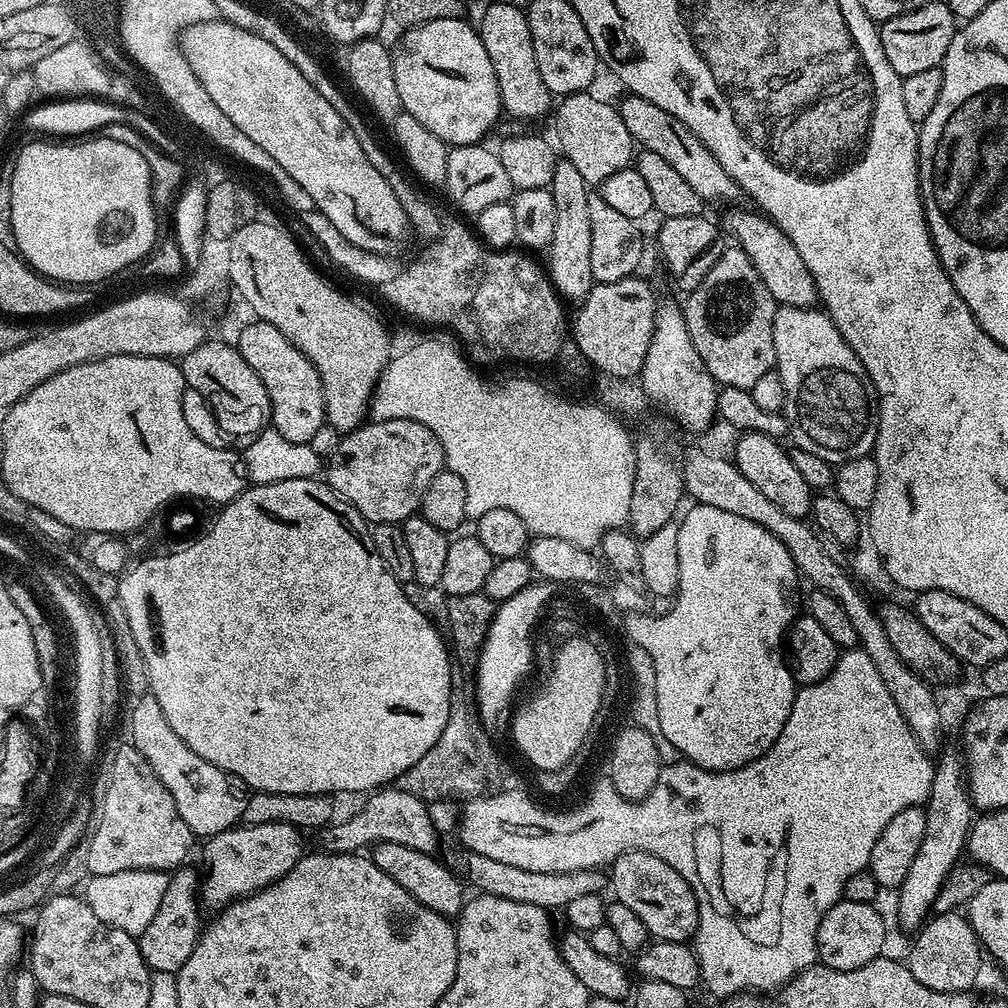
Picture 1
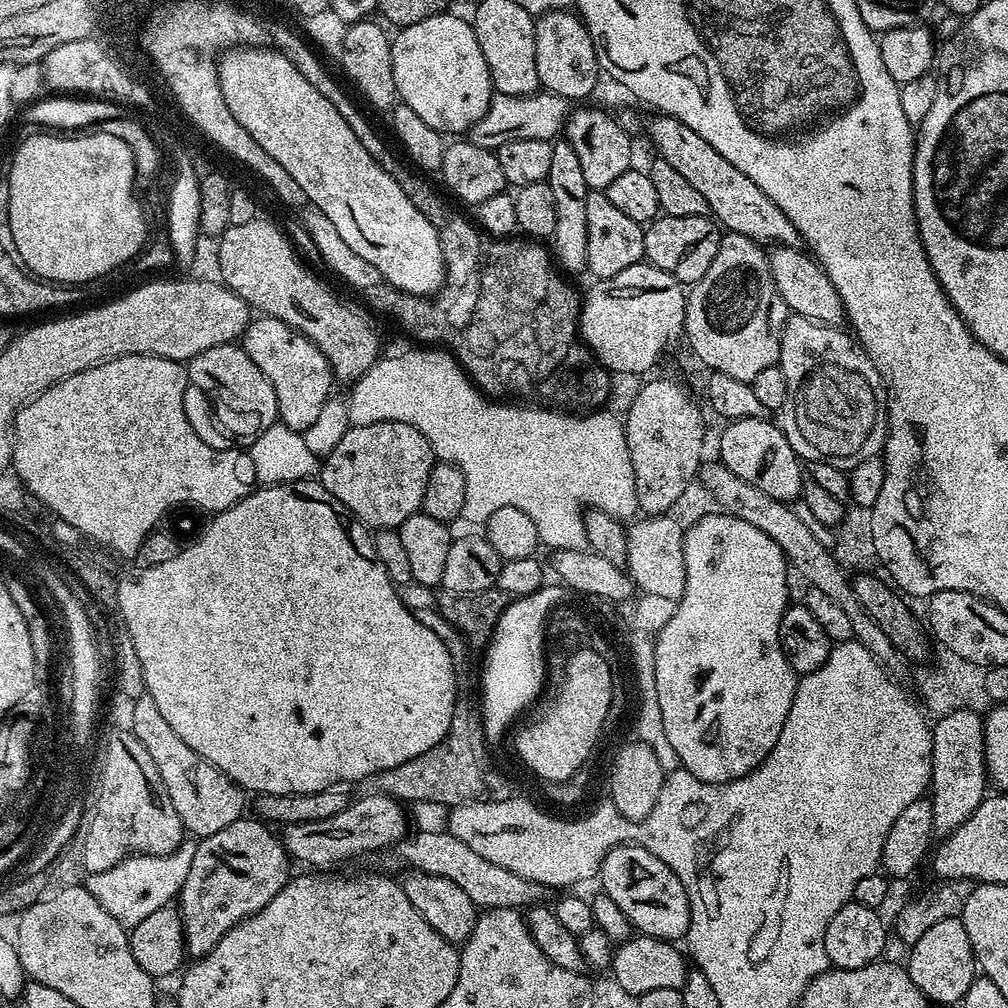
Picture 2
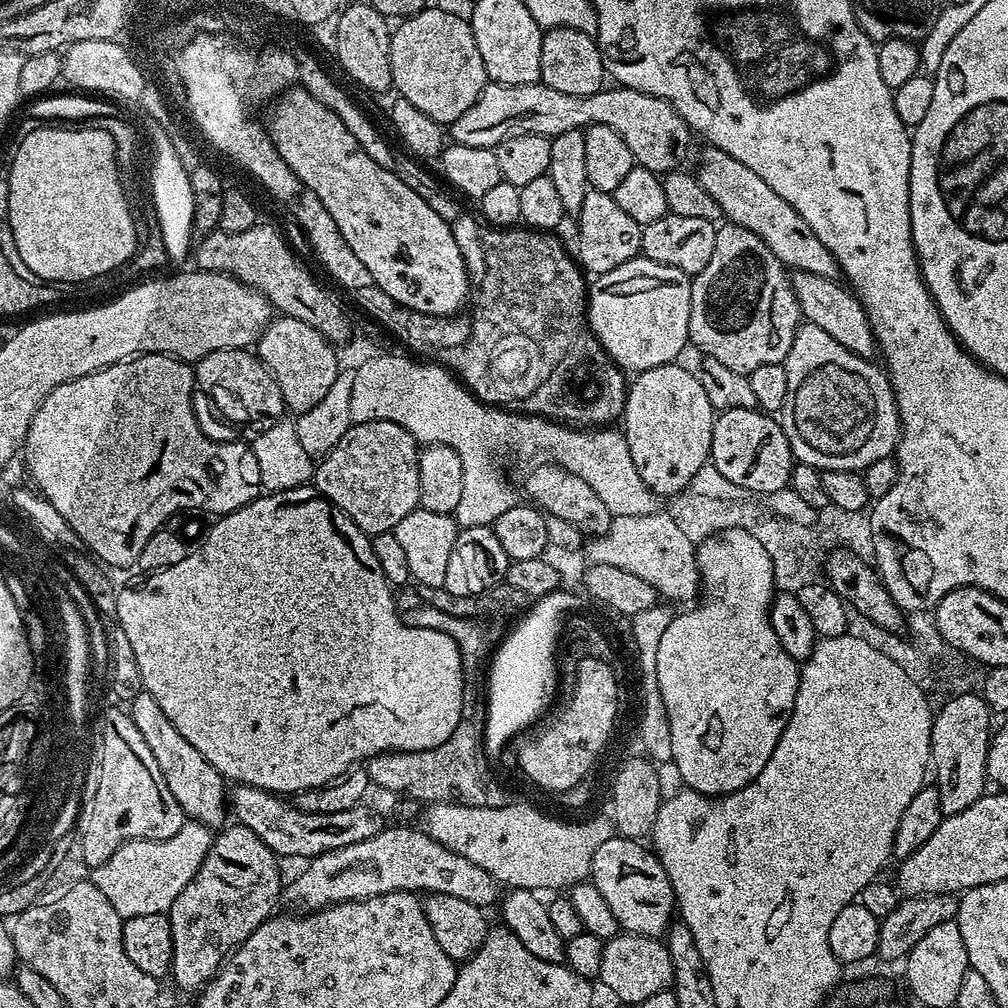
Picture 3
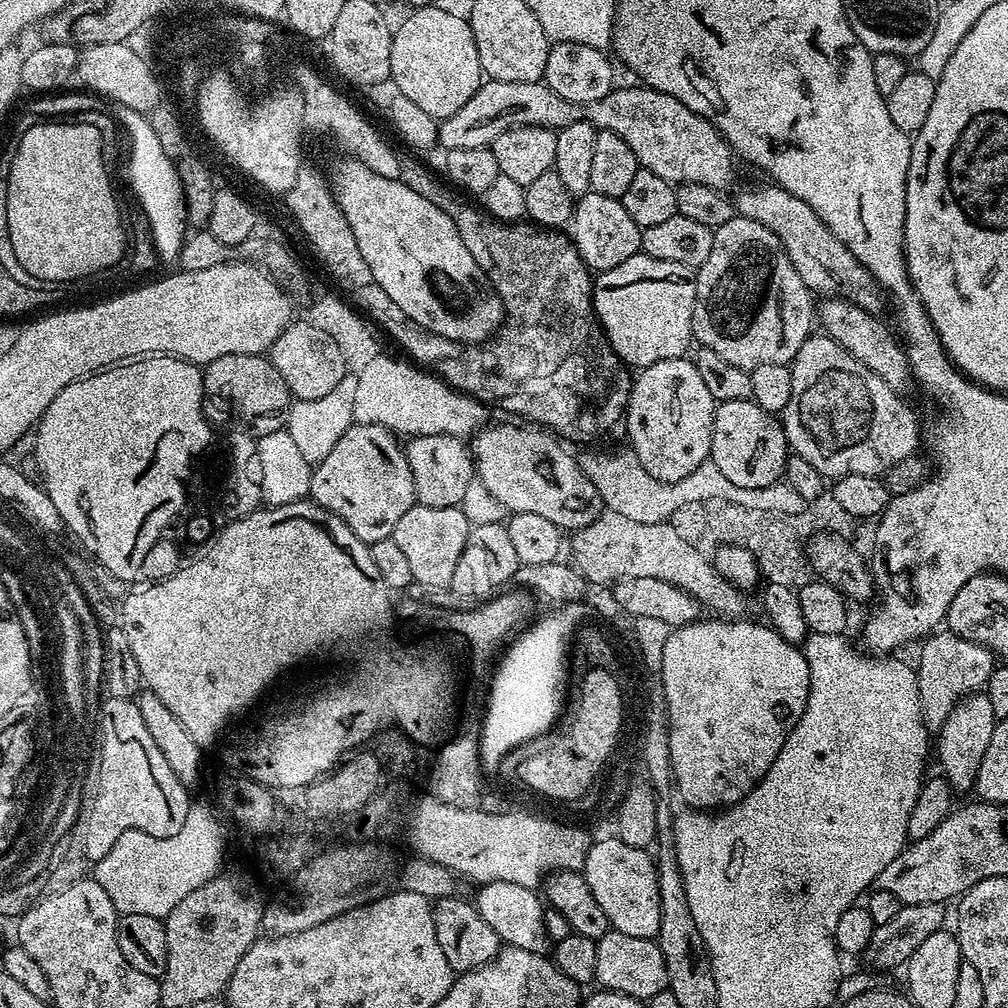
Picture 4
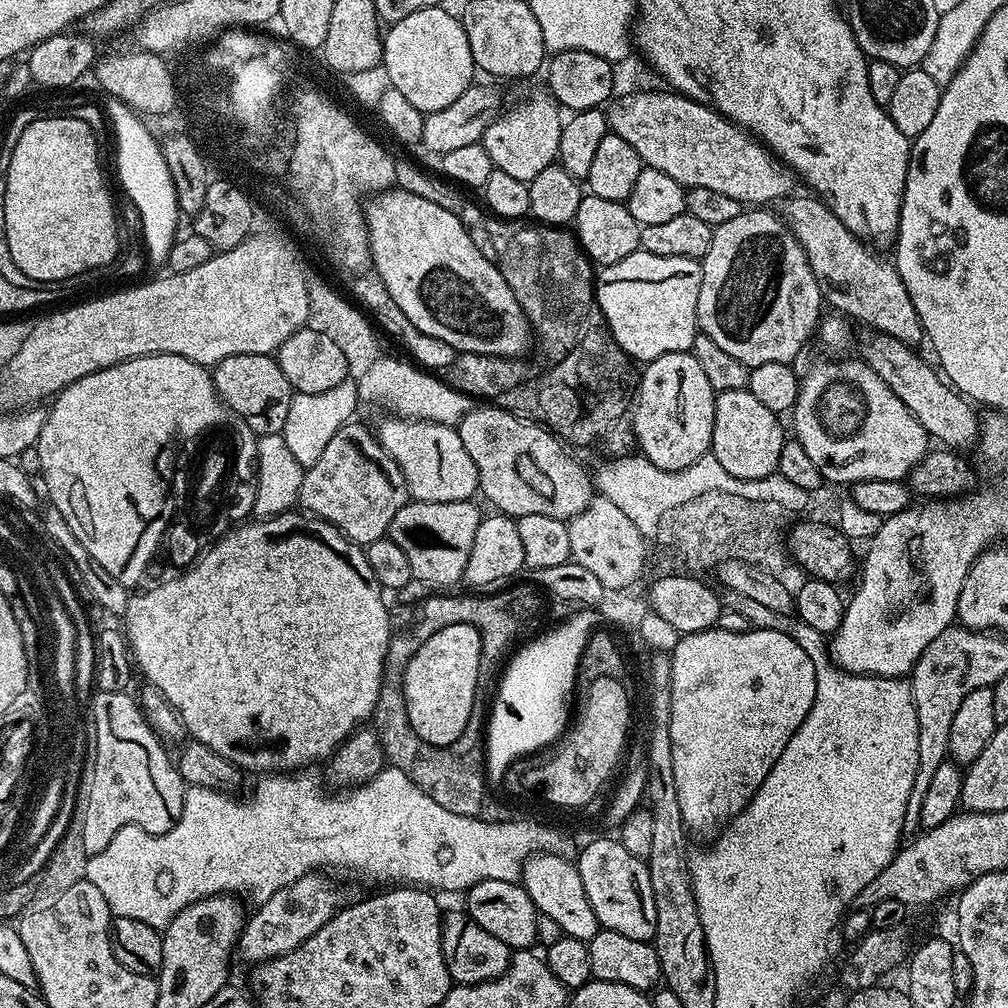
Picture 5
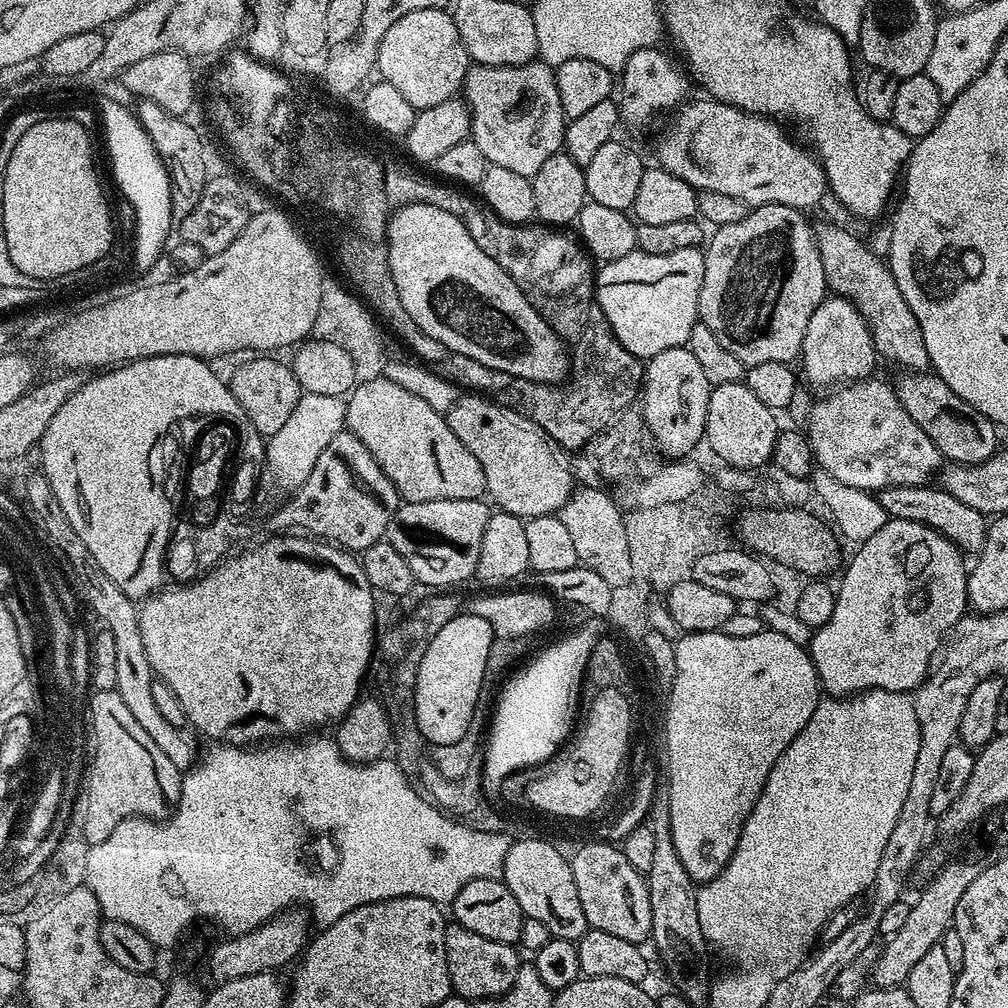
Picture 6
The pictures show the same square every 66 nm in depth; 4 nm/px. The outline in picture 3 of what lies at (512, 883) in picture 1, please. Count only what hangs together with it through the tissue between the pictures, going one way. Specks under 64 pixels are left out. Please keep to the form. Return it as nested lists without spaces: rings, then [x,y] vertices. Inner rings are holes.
[[[384,826],[381,827],[378,834],[374,834],[374,838],[354,842],[354,846],[338,846],[338,850],[324,852],[321,856],[313,856],[305,864],[308,865],[289,884],[287,881],[282,888],[283,903],[288,903],[292,907],[289,909],[300,914],[311,914],[322,908],[328,908],[331,904],[345,904],[348,900],[365,900],[387,892],[454,894],[454,898],[474,902],[474,906],[482,909],[487,909],[488,904],[494,903],[493,905],[495,905],[502,896],[501,885],[489,872],[482,870],[482,866],[476,866],[474,862],[470,862],[470,858],[464,858],[462,854],[438,843],[427,831],[419,832],[416,828]]]

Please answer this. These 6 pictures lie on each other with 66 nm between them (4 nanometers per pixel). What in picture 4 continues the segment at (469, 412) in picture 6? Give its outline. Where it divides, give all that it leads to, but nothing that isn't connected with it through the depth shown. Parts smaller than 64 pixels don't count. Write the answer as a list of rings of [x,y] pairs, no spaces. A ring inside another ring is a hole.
[[[491,424],[481,428],[470,440],[474,476],[486,486],[486,490],[490,490],[490,494],[494,494],[494,498],[498,498],[498,502],[502,502],[509,513],[539,514],[541,518],[554,522],[554,526],[561,530],[584,528],[598,519],[606,508],[604,500],[598,494],[594,482],[590,482],[590,478],[580,469],[579,459],[575,455],[572,457],[555,435],[536,426],[519,428],[516,424]]]

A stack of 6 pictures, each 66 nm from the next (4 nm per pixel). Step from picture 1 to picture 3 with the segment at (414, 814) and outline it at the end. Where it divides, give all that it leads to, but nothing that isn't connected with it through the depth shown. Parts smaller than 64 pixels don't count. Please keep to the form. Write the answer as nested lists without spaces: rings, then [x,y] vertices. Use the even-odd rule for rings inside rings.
[[[236,784],[230,792],[230,812],[235,823],[246,826],[270,846],[277,857],[304,856],[311,858],[321,856],[324,852],[338,850],[338,846],[354,846],[354,842],[362,842],[366,838],[374,838],[382,827],[380,816],[372,808],[357,806],[350,810],[338,810],[338,814],[310,814],[299,812],[287,799],[277,793],[267,792],[258,786]]]

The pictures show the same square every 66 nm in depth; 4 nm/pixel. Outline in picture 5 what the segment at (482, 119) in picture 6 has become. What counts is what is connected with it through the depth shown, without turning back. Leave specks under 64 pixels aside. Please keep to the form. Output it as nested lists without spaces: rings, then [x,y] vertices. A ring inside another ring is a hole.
[[[532,92],[517,108],[512,108],[508,113],[497,115],[492,125],[484,132],[482,141],[486,154],[490,154],[490,162],[493,168],[502,170],[502,174],[510,174],[514,178],[525,182],[538,178],[546,166],[557,163],[558,142],[560,141],[560,129],[562,127],[562,112],[555,99],[544,92]]]

